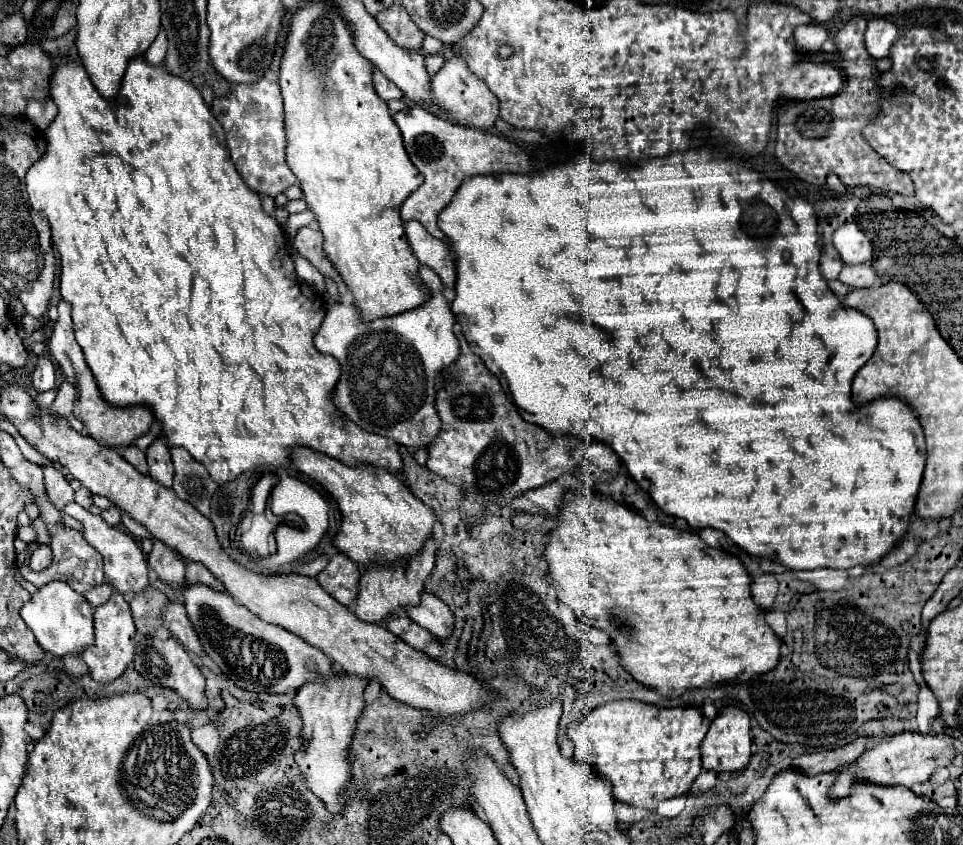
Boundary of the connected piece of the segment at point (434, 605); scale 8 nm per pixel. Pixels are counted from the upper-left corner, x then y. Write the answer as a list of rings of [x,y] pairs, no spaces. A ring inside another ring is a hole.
[[[423,592],[423,604],[419,604],[419,608],[411,608],[411,612],[407,612],[407,616],[415,624],[419,624],[427,632],[431,632],[441,642],[445,642],[453,632],[451,610],[447,608],[447,604],[443,600],[439,600],[433,594]]]

